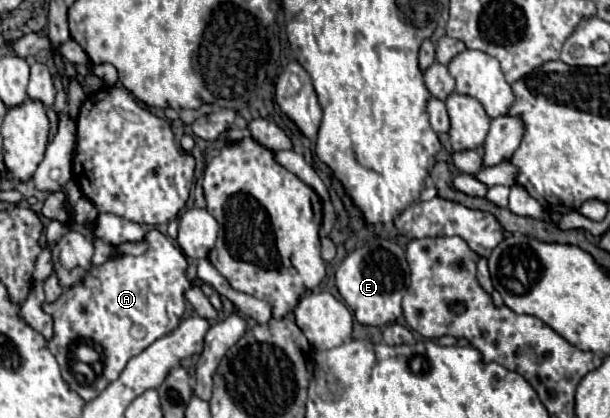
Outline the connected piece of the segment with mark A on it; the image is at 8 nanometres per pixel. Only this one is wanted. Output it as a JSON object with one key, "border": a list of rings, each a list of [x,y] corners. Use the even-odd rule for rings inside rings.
{"border":[[[157,229],[147,231],[145,241],[149,249],[143,255],[111,257],[103,265],[93,267],[83,283],[65,289],[57,301],[43,305],[43,311],[49,313],[54,322],[49,349],[61,367],[63,379],[83,401],[97,397],[109,381],[113,383],[121,375],[131,357],[165,337],[165,333],[171,333],[185,313],[185,289],[191,281],[185,275],[187,259],[183,251]],[[76,337],[89,337],[103,347],[103,375],[91,385],[79,385],[69,367],[69,345]]]}

